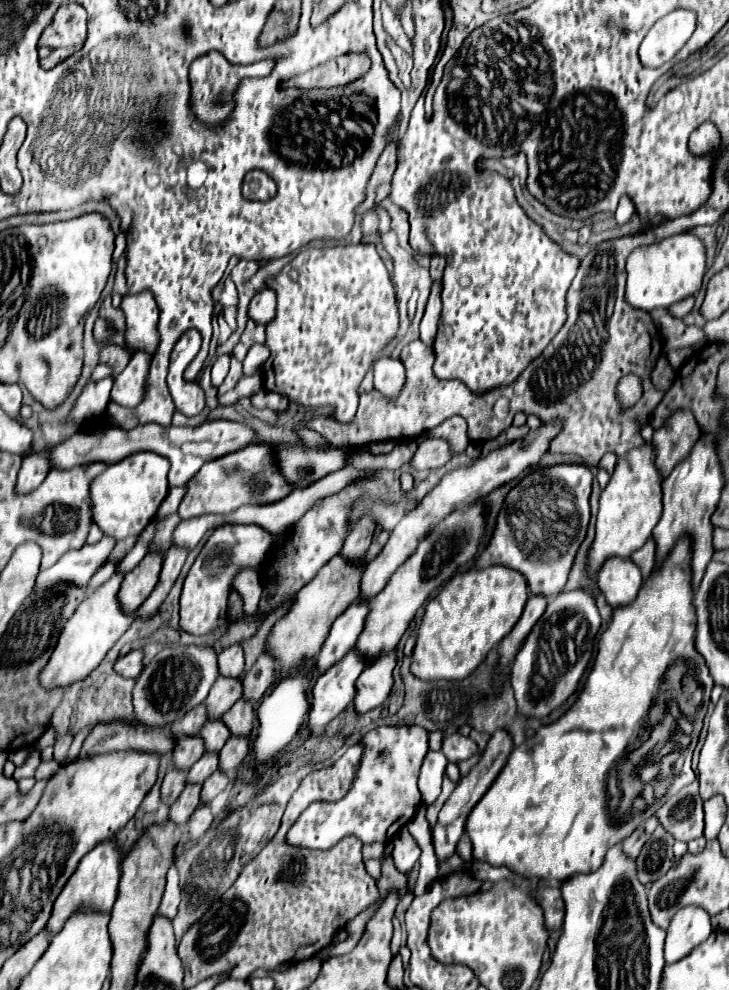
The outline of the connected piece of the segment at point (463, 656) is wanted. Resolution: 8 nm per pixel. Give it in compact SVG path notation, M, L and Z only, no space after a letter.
M492 565L456 573L426 605L412 653L412 675L422 681L468 677L486 659L488 651L510 633L522 615L526 599L526 579L516 569Z

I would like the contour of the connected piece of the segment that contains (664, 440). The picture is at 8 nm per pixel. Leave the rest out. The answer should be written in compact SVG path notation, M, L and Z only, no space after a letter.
M676 411L654 433L652 447L656 453L656 469L662 477L668 477L668 473L672 473L672 467L690 455L698 437L700 427L690 411Z

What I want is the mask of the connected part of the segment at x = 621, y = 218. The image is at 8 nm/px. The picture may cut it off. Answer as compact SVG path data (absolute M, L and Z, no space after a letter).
M622 197L622 199L620 199L620 205L618 205L618 211L616 211L616 223L618 223L618 225L628 223L634 213L636 213L636 209L634 209L632 201L630 201L628 197Z

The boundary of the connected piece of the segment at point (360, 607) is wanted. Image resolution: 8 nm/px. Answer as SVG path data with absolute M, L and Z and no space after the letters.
M356 599L330 627L330 633L322 645L320 655L316 657L316 667L320 675L328 671L328 667L336 665L358 641L362 633L364 619L368 615L368 603Z

